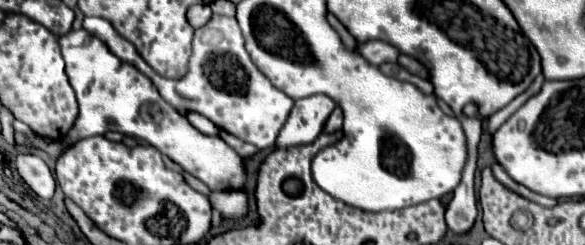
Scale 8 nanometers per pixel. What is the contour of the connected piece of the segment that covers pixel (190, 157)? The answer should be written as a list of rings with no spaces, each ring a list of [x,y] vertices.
[[[84,28],[72,30],[58,40],[70,86],[76,92],[80,106],[76,124],[68,132],[68,140],[76,142],[88,136],[98,136],[108,130],[130,134],[146,140],[164,156],[180,164],[188,174],[202,180],[210,190],[242,190],[246,184],[246,170],[242,158],[220,138],[206,136],[196,130],[174,106],[170,106],[140,70],[116,58],[108,46],[90,36]]]

